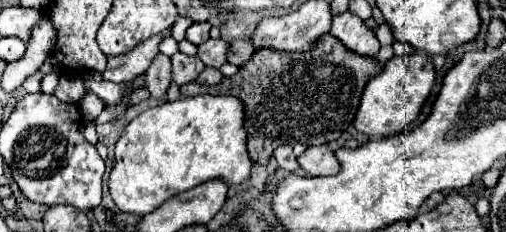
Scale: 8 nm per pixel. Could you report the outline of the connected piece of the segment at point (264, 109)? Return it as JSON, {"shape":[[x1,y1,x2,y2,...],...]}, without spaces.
{"shape":[[324,34,318,46,308,52,256,50,234,76,222,78,218,86,190,82,180,88,180,94,216,94,218,88,218,94,242,98,246,106,248,154,254,162,268,164,272,152,282,144,314,146,338,140,356,116,364,86,380,72,376,58,356,56,356,52,344,50,344,44,332,34]]}

